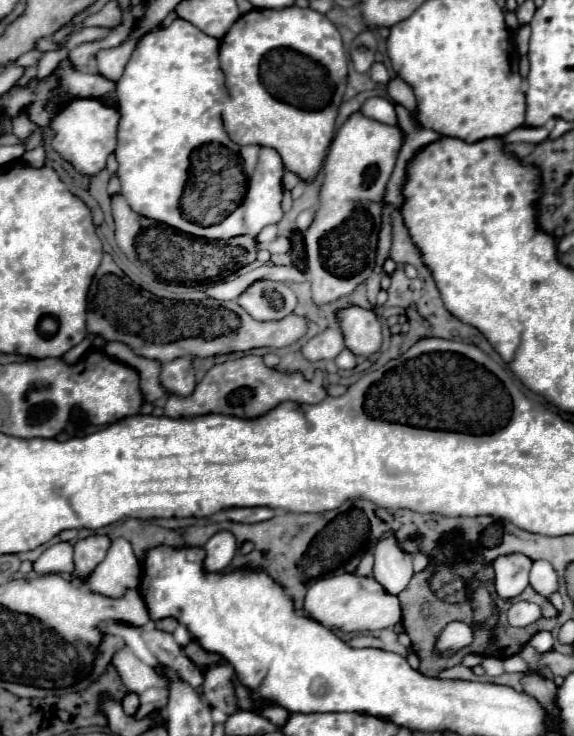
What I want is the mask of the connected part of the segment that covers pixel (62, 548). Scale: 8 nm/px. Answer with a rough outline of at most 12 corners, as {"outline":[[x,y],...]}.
{"outline":[[57,543],[33,563],[35,573],[71,573],[73,545]]}

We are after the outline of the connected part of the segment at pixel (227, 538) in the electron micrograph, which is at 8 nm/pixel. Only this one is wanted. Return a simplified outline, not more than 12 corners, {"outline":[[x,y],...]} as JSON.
{"outline":[[221,531],[205,543],[205,573],[223,573],[235,539]]}

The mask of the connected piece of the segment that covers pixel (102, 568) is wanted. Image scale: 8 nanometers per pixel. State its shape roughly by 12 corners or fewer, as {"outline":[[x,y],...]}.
{"outline":[[115,539],[85,581],[91,591],[123,597],[139,587],[141,561]]}

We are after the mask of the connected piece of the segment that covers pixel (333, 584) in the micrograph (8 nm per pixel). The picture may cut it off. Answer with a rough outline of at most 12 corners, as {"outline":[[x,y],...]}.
{"outline":[[373,577],[313,583],[305,613],[343,633],[401,621],[399,599]]}

